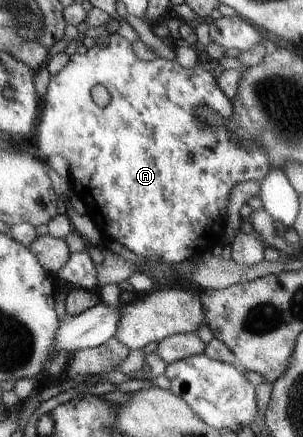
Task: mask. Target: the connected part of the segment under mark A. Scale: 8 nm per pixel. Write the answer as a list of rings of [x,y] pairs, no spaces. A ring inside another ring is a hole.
[[[110,34],[106,39],[104,45],[95,45],[90,49],[86,50],[84,54],[70,54],[68,61],[66,64],[56,73],[49,77],[49,82],[46,87],[46,91],[44,91],[44,95],[40,98],[39,101],[39,115],[37,116],[37,121],[35,123],[35,136],[36,136],[36,147],[38,148],[38,155],[40,158],[46,159],[50,157],[50,155],[60,155],[64,157],[66,161],[68,161],[68,179],[70,181],[70,189],[73,193],[77,194],[80,197],[80,201],[84,201],[85,205],[85,213],[88,213],[89,218],[92,220],[92,223],[96,225],[96,227],[104,227],[104,233],[108,235],[108,237],[114,237],[113,241],[116,241],[122,245],[122,247],[126,247],[128,251],[132,251],[136,257],[142,257],[142,259],[146,259],[148,261],[159,261],[160,263],[168,263],[168,265],[180,264],[184,260],[191,259],[192,257],[202,254],[205,251],[211,251],[214,246],[220,245],[218,240],[220,239],[222,230],[222,215],[224,215],[224,207],[226,207],[226,199],[228,199],[228,193],[230,193],[230,189],[236,185],[236,183],[244,183],[245,181],[250,180],[261,180],[266,173],[268,173],[268,169],[270,169],[268,159],[266,157],[266,153],[262,151],[262,147],[258,146],[258,143],[254,143],[254,139],[252,141],[236,141],[236,139],[232,139],[230,137],[230,129],[228,127],[224,127],[222,124],[220,125],[204,125],[204,121],[200,121],[194,113],[198,111],[198,109],[202,109],[202,107],[208,107],[210,111],[214,111],[214,113],[220,113],[220,115],[226,119],[230,113],[232,113],[232,105],[230,105],[230,99],[220,91],[220,87],[218,87],[218,83],[216,83],[216,79],[210,74],[210,72],[204,70],[200,65],[196,65],[192,68],[184,68],[178,65],[175,60],[166,60],[164,58],[156,58],[152,59],[152,61],[142,61],[134,56],[132,49],[130,49],[130,43],[125,40],[123,37],[120,37],[118,34]],[[99,83],[103,85],[110,96],[108,104],[105,107],[100,108],[92,99],[90,98],[90,89],[94,86],[94,84]]]

